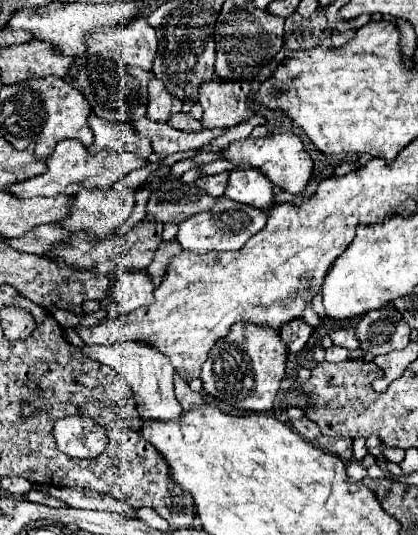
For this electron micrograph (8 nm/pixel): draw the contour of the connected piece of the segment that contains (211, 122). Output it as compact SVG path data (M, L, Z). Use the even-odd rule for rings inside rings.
M217 75L213 81L207 81L199 89L199 103L203 107L201 123L207 129L213 127L233 127L253 115L253 111L243 105L241 97L249 97L251 89L250 81L225 81ZM249 109L249 111L243 111Z

